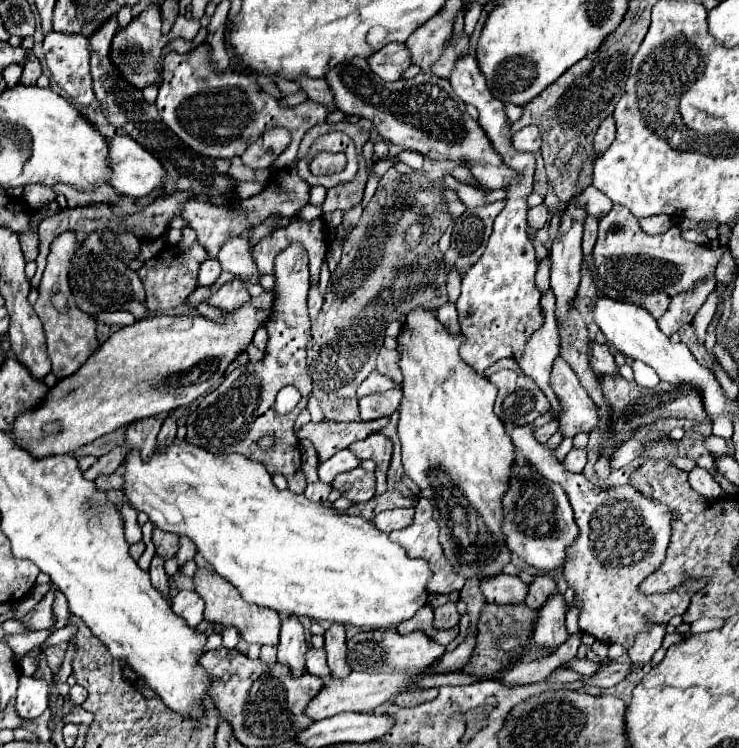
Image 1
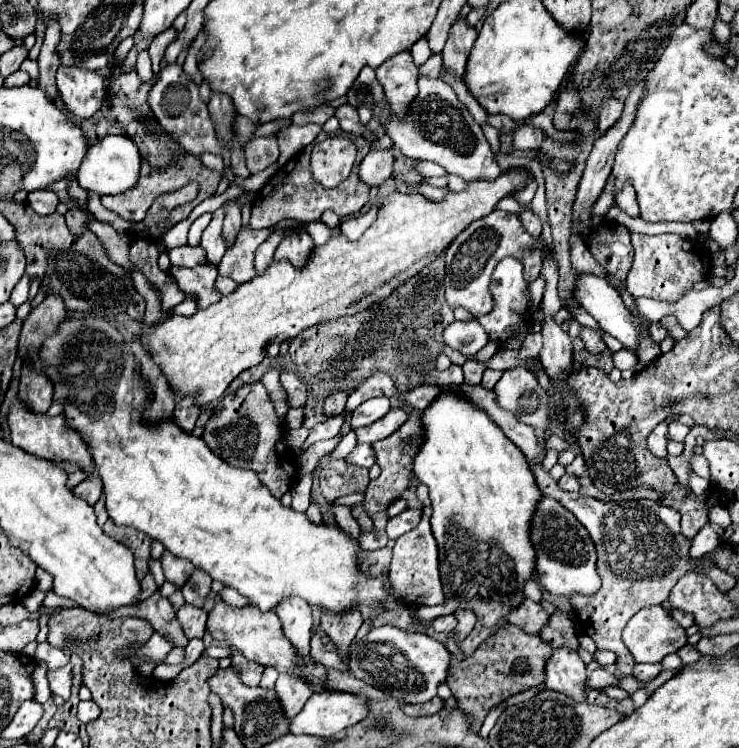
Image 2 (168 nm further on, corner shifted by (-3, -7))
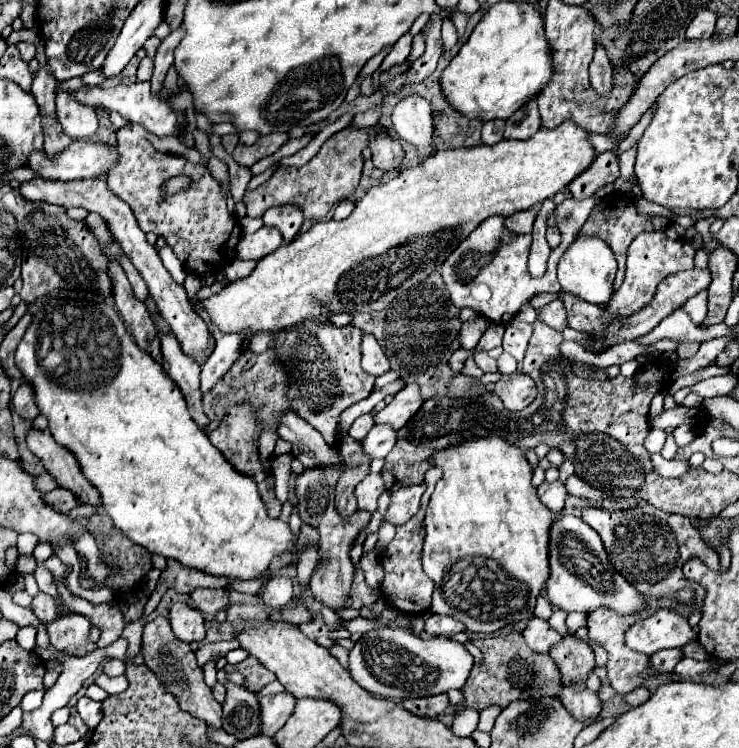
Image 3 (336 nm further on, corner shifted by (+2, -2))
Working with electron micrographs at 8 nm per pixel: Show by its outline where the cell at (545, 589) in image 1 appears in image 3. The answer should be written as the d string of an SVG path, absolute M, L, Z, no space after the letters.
M566 634L558 644L550 646L550 656L558 664L564 684L572 688L586 686L586 674L594 670L594 652L588 642L582 642L574 634Z

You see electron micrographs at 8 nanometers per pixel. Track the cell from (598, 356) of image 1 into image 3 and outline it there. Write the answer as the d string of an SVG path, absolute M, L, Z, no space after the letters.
M692 268L692 270L686 270L686 272L672 274L672 276L668 276L660 282L654 300L650 304L646 304L642 310L634 312L632 316L612 316L610 312L606 312L606 308L598 308L596 304L586 304L584 300L570 296L568 292L560 292L560 300L564 302L564 308L568 312L568 326L570 328L574 328L578 332L592 334L592 336L602 336L602 342L606 346L614 346L614 344L620 344L620 342L626 342L626 340L634 340L642 334L648 334L668 314L672 314L676 308L680 308L688 298L696 296L700 290L706 290L708 284L710 284L710 272L708 270Z

